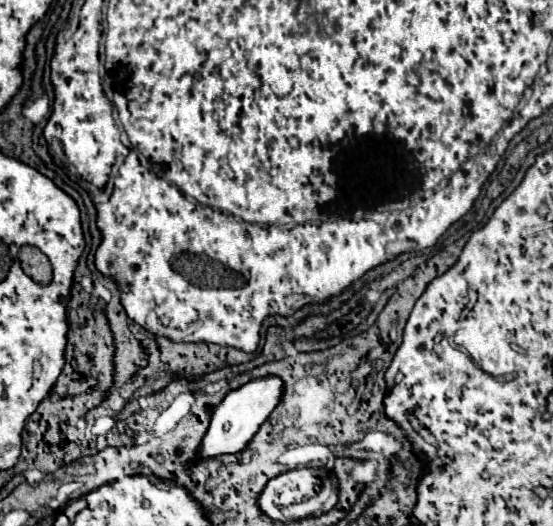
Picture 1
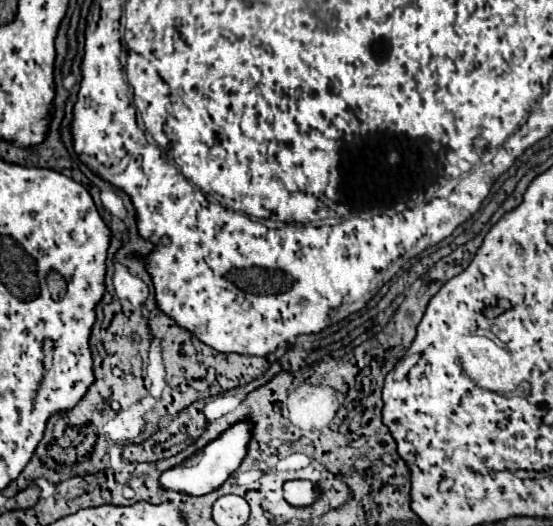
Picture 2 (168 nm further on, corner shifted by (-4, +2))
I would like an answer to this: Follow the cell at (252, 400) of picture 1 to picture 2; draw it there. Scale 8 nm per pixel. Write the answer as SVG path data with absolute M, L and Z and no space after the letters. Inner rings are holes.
M250 422L234 424L220 438L210 442L206 448L198 450L194 456L186 458L182 464L166 470L160 476L160 486L164 490L174 490L174 492L188 494L188 496L204 496L204 494L210 494L212 490L218 490L232 476L232 472L240 466L242 458L246 456L246 446L250 442L250 430L252 430Z

